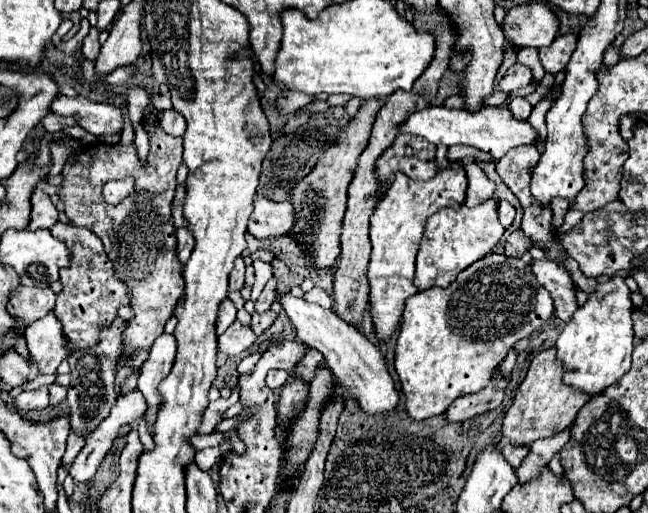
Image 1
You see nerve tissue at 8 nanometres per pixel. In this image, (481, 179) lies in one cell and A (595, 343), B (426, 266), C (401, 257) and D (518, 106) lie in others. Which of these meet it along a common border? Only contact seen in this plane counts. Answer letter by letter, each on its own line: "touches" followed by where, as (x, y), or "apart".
A: apart
B: touches (478, 203)
C: touches (466, 180)
D: apart

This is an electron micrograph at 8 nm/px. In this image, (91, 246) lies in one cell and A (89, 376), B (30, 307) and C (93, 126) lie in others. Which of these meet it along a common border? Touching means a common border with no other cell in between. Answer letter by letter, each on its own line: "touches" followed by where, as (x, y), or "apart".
A: touches (96, 337)
B: touches (54, 303)
C: apart

